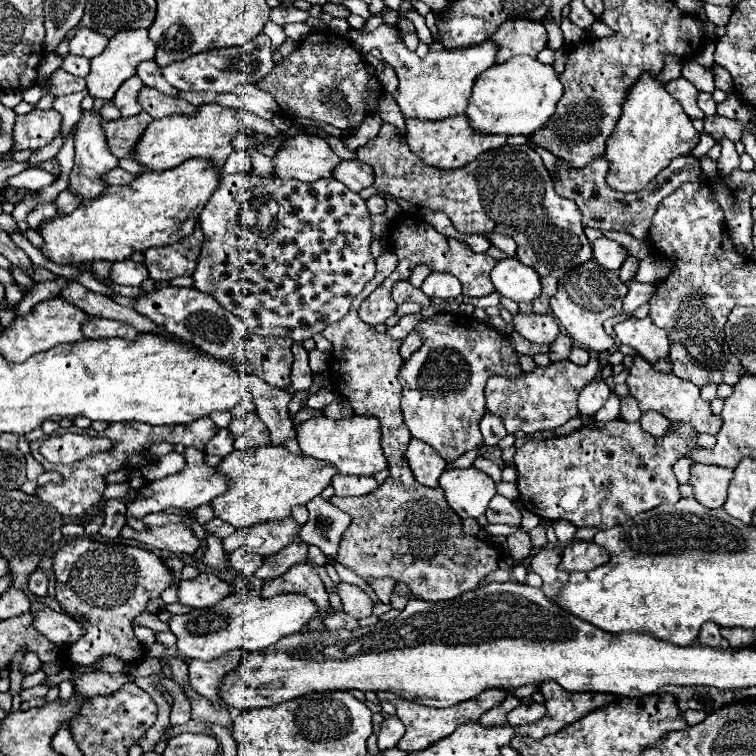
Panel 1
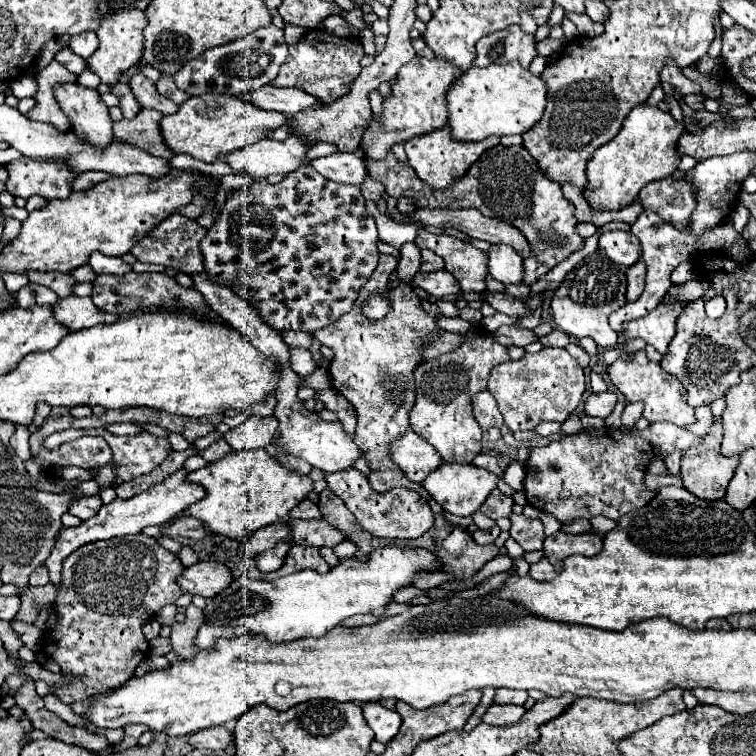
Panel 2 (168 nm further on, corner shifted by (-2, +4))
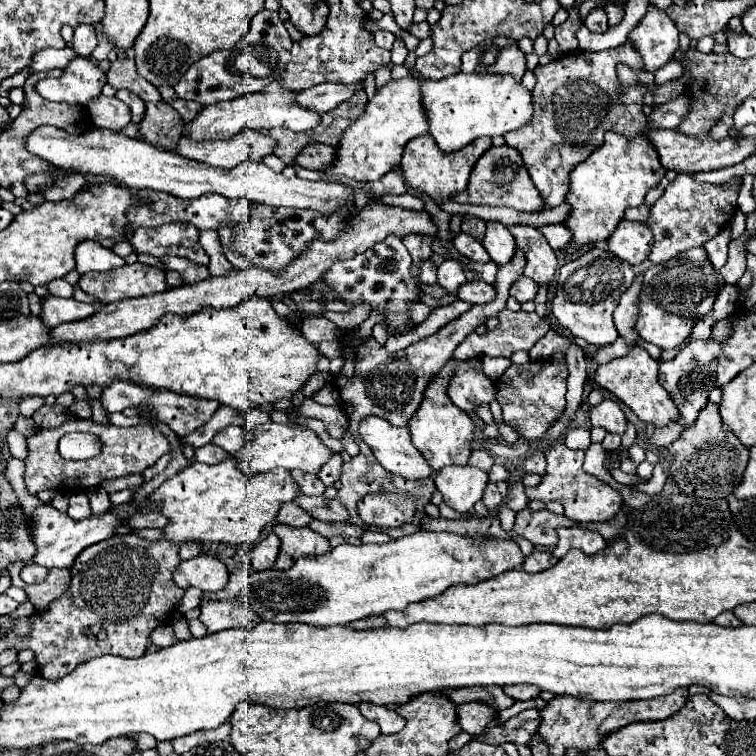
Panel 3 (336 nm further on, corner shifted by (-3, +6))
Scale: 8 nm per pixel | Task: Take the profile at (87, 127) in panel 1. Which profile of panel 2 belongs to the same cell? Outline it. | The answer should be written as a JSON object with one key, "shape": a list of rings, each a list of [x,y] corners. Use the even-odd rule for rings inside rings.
{"shape":[[[67,82],[55,86],[55,98],[71,120],[73,132],[95,144],[107,144],[113,140],[113,120],[97,90],[85,88],[79,82]]]}

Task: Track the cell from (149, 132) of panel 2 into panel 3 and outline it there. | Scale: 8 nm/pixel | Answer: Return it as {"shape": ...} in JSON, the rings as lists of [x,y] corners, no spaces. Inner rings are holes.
{"shape":[[[168,102],[146,104],[146,114],[138,128],[142,140],[164,150],[176,150],[182,138],[182,118]]]}

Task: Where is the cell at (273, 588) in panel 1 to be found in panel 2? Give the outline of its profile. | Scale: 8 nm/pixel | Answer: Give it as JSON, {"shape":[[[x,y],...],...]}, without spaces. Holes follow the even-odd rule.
{"shape":[[[291,542],[291,548],[289,548],[289,552],[285,556],[285,564],[279,570],[273,570],[273,572],[265,574],[265,578],[275,580],[279,576],[287,576],[287,574],[291,574],[295,570],[305,570],[305,568],[313,568],[317,572],[327,572],[329,570],[327,562],[319,554],[319,548]]]}

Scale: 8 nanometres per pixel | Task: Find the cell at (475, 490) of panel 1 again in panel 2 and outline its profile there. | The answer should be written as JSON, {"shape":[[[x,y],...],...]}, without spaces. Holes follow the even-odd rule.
{"shape":[[[443,462],[421,484],[431,494],[431,498],[437,504],[441,504],[443,510],[457,514],[457,516],[471,516],[487,500],[489,492],[497,486],[497,476],[477,468],[473,464],[447,464],[447,462]]]}

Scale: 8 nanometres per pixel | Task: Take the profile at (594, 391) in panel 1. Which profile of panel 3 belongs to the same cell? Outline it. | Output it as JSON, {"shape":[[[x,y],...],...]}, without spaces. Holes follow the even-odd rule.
{"shape":[[[606,398],[598,406],[590,410],[590,422],[592,426],[602,426],[612,434],[624,434],[626,428],[626,416],[620,410],[618,402]]]}

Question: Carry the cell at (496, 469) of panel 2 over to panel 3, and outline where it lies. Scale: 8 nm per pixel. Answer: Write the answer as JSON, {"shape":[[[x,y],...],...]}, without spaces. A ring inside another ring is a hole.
{"shape":[[[474,450],[470,454],[470,460],[468,460],[470,466],[476,466],[476,468],[482,468],[484,472],[488,472],[492,466],[494,466],[494,458],[486,452],[486,450]]]}

